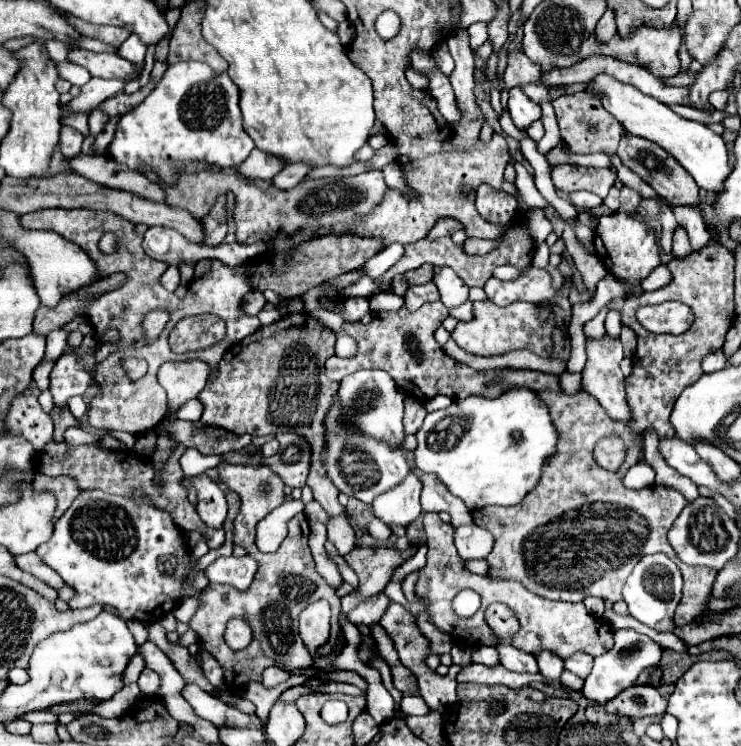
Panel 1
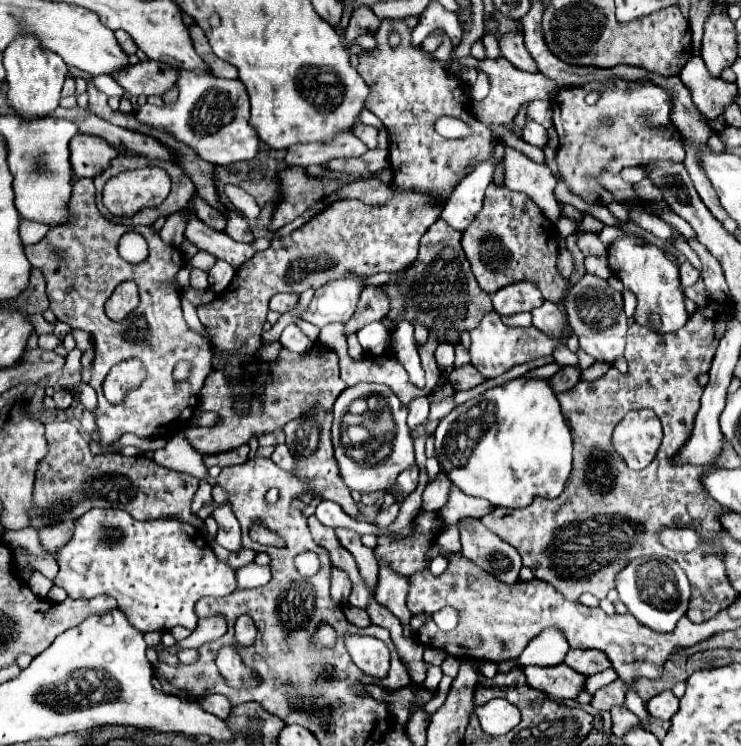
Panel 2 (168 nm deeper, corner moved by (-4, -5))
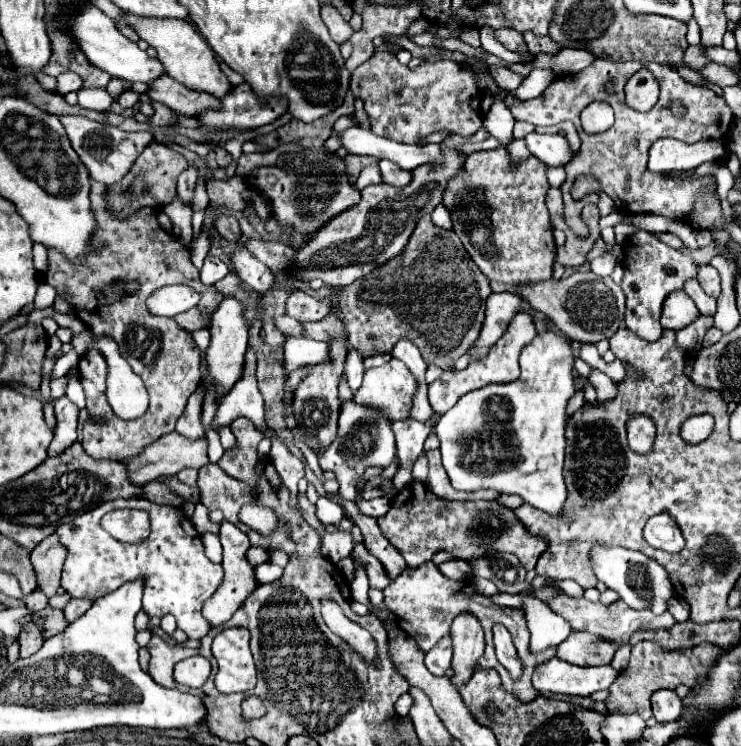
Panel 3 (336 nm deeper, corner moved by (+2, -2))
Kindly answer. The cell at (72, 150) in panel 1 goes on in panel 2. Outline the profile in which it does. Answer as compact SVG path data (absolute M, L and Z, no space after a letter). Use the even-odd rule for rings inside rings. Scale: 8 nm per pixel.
M78 133L70 141L70 165L78 177L100 175L114 157L116 151L104 139Z

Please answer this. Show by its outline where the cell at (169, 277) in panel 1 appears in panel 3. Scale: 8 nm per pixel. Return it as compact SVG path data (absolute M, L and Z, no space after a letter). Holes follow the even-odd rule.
M200 388L192 394L192 398L188 400L188 406L184 410L184 414L180 416L178 424L176 424L176 432L190 438L190 440L198 440L198 438L204 438L206 432L204 432L204 426L202 426L202 420L200 420L200 412L202 412L202 406L200 406Z

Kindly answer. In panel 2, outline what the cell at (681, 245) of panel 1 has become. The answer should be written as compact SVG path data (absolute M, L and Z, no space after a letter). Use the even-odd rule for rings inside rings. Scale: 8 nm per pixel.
M690 261L680 263L680 281L682 281L682 285L690 287L690 285L694 285L696 279L698 279L698 271L692 267L692 263Z

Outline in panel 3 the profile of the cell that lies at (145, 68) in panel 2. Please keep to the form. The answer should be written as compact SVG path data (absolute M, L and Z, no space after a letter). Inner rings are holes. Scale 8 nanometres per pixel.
M162 76L162 78L154 80L154 82L150 84L148 96L150 96L154 102L166 104L166 106L172 108L176 114L182 114L182 116L188 116L188 118L200 116L204 110L210 110L210 108L214 108L214 110L220 108L218 98L208 96L208 94L204 94L204 92L188 90L186 86L182 86L180 82L176 82L176 80L170 78L170 76Z

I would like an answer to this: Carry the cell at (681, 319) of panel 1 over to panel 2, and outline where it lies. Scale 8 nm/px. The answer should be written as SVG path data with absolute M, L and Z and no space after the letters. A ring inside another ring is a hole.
M624 231L622 237L618 237L610 243L610 247L608 247L610 271L624 283L624 287L628 291L632 291L636 295L636 301L638 301L636 311L634 311L636 323L650 329L650 313L658 313L662 325L658 325L658 329L654 329L654 331L656 333L674 333L674 331L682 329L688 321L688 311L684 307L682 285L680 285L680 277L678 277L678 265L674 261L670 261L664 255L664 251L658 249L656 245L652 245L648 241L638 245L636 237L638 235Z

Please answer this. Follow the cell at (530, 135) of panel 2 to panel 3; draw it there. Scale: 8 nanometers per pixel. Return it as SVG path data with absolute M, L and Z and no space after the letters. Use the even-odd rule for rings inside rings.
M532 132L526 136L526 144L530 152L548 166L566 166L574 158L568 140L560 134L550 136L550 134Z

